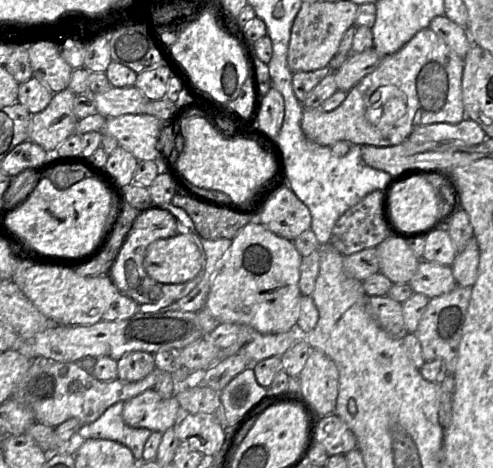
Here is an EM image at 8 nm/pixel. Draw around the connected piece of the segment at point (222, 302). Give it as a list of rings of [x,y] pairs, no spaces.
[[[252,220],[233,238],[223,268],[212,279],[204,308],[220,323],[247,325],[263,334],[294,330],[300,315],[302,259],[293,241]]]

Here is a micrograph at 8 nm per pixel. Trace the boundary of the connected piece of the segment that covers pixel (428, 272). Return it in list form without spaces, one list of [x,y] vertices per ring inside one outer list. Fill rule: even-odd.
[[[425,260],[420,261],[409,285],[414,293],[424,294],[429,299],[449,293],[458,286],[451,266]]]

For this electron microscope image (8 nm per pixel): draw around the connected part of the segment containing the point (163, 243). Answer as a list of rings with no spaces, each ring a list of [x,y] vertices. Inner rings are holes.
[[[178,233],[158,239],[146,249],[144,269],[162,284],[182,284],[194,279],[202,268],[202,256],[191,236]]]

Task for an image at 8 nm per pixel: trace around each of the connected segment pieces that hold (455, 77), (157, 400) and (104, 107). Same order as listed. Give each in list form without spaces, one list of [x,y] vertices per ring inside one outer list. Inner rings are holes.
[[[430,28],[423,29],[398,52],[384,57],[372,73],[365,76],[347,93],[346,99],[338,108],[330,112],[323,111],[321,107],[304,109],[301,128],[308,139],[322,146],[332,147],[339,141],[347,141],[351,145],[389,147],[405,142],[410,134],[421,126],[435,123],[458,124],[466,118],[462,94],[463,70],[464,59]],[[398,88],[407,96],[407,112],[395,123],[385,124],[385,94]]]
[[[148,389],[124,403],[122,417],[130,427],[164,433],[175,426],[180,409],[175,396],[165,399]]]
[[[134,85],[129,87],[111,87],[103,93],[94,95],[96,112],[106,118],[115,118],[124,114],[146,114],[146,98]]]

